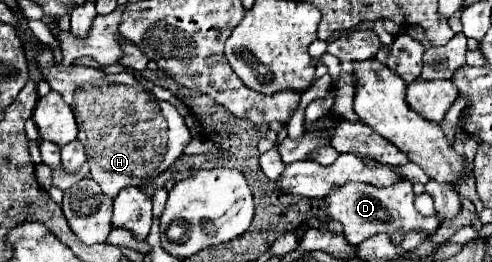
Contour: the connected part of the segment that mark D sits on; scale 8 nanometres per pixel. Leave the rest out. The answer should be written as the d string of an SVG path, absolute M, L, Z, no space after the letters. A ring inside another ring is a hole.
M401 179L399 183L393 183L391 187L369 187L369 183L347 183L343 187L335 187L331 195L327 195L325 201L325 219L319 227L319 231L325 233L327 225L331 221L339 221L343 225L343 233L351 245L359 245L367 237L373 237L375 233L391 233L395 229L411 231L421 229L425 233L433 233L439 223L435 217L423 217L413 207L413 189L411 181Z

